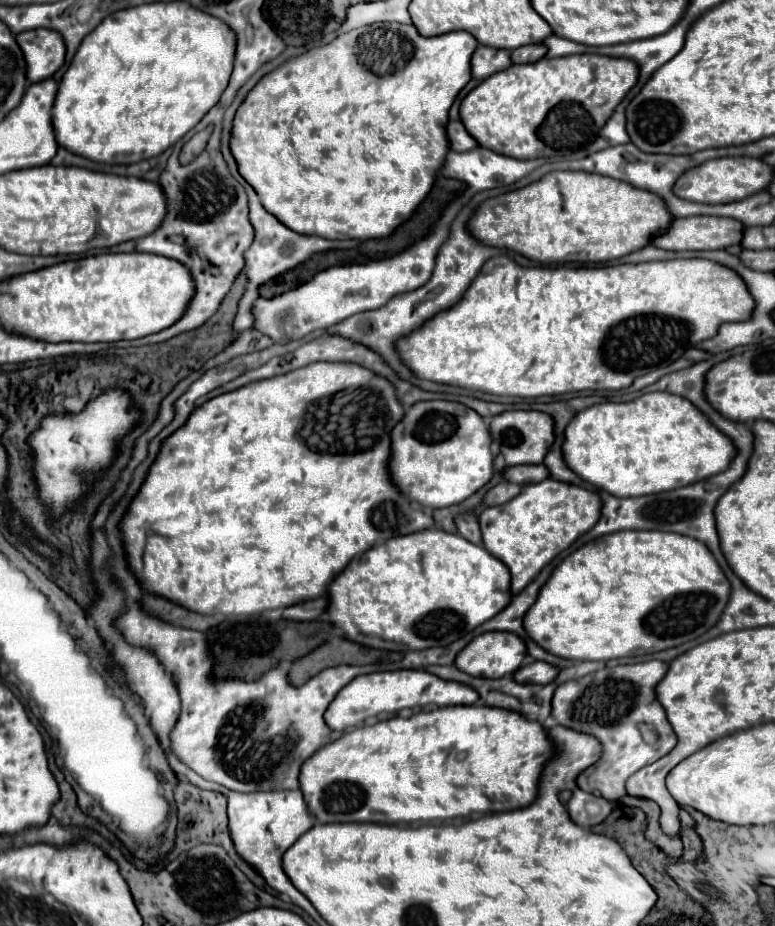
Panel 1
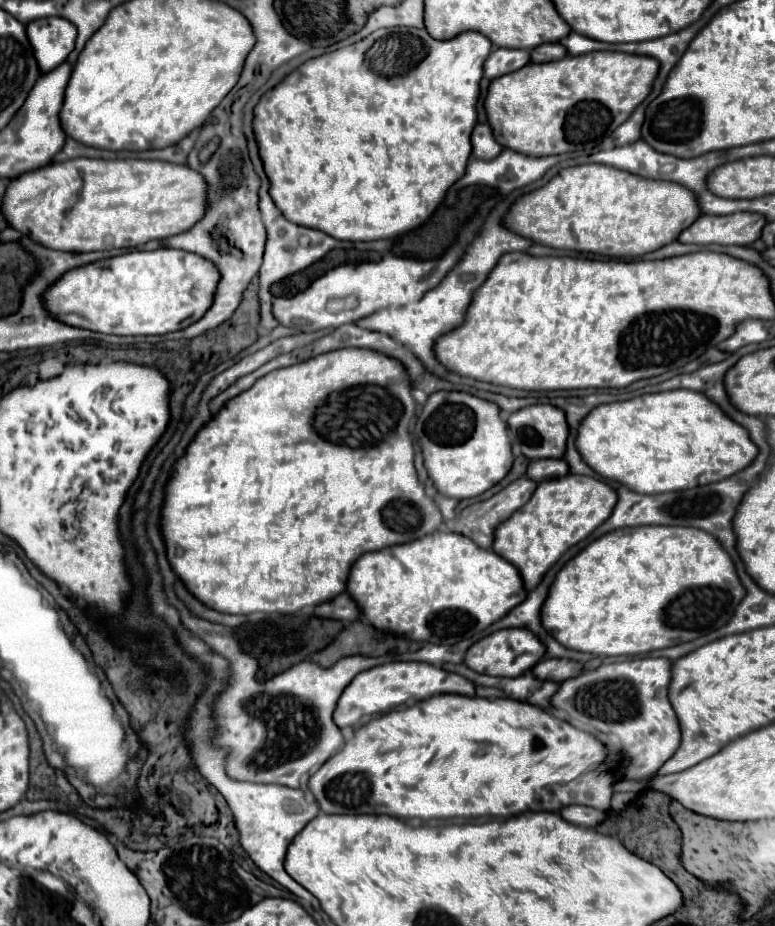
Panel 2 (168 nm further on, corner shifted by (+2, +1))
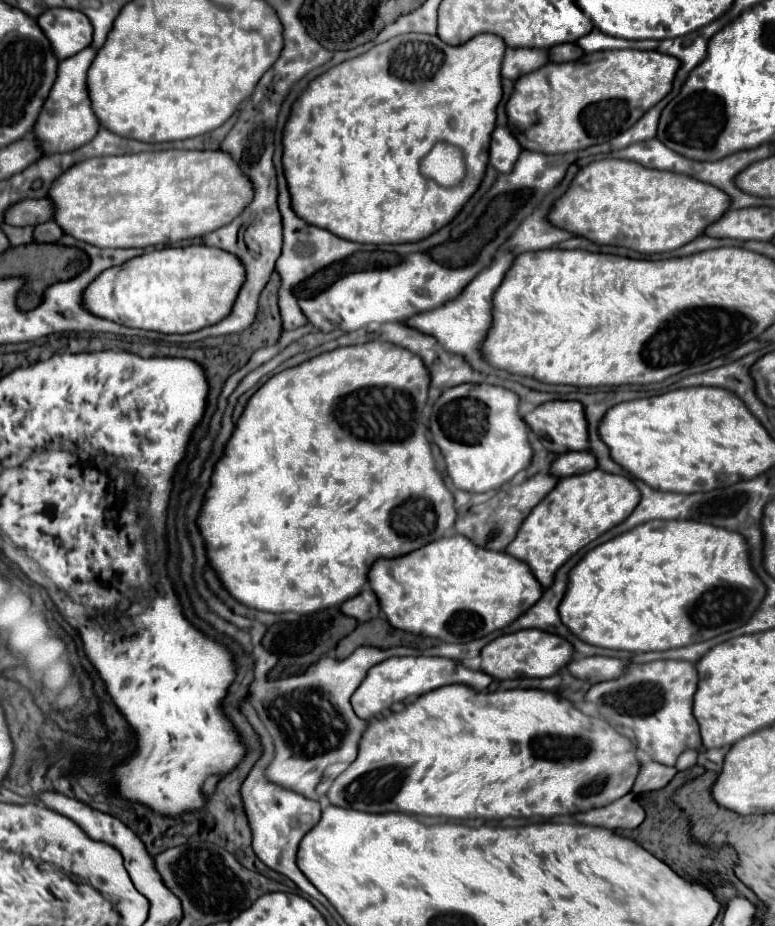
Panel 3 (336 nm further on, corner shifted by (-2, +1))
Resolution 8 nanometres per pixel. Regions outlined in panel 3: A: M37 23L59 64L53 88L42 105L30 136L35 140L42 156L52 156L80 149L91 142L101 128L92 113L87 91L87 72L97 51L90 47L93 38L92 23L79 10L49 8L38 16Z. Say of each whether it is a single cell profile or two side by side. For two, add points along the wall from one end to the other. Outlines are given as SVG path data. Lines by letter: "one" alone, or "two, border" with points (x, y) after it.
A: two, border (89, 47), (84, 47), (59, 61)

